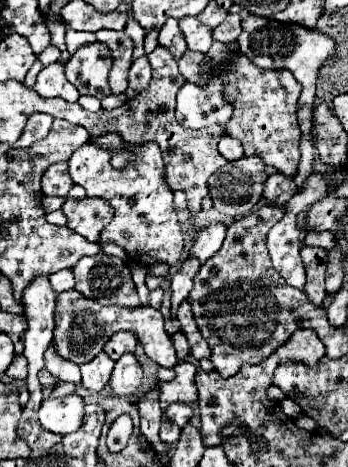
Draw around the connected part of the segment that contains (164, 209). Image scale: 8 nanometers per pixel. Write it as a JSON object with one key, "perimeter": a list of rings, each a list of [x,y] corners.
{"perimeter":[[[150,141],[142,145],[130,145],[130,151],[134,153],[134,161],[130,165],[134,173],[126,173],[126,167],[114,169],[110,163],[110,151],[104,151],[94,143],[86,143],[68,161],[70,177],[74,183],[86,189],[88,197],[106,199],[114,207],[114,219],[102,231],[100,243],[114,241],[126,251],[132,263],[150,267],[156,263],[176,265],[180,263],[184,249],[184,231],[176,219],[172,191],[164,183],[164,161],[160,147]]]}

